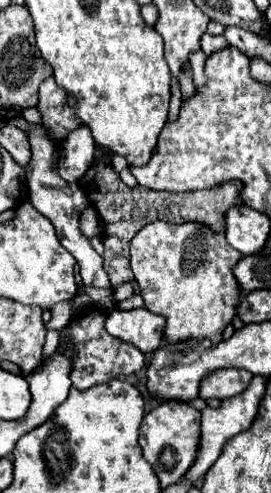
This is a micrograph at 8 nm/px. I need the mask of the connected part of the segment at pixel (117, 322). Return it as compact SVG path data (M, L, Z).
M145 307L121 311L113 309L107 317L105 329L125 341L141 349L143 353L151 353L159 347L165 333L165 317L149 313Z

